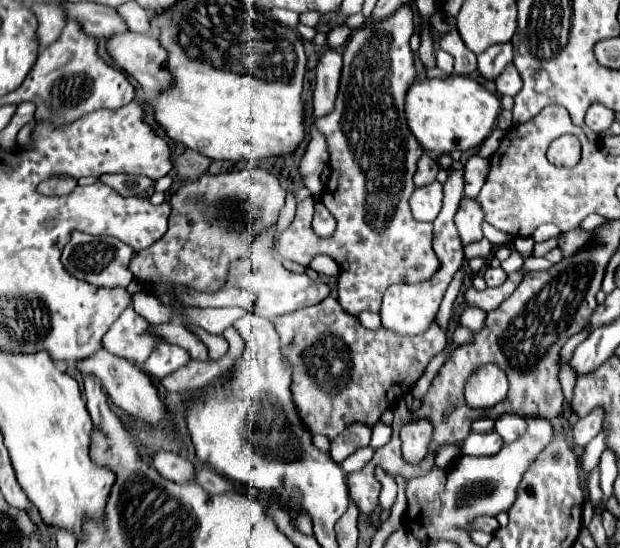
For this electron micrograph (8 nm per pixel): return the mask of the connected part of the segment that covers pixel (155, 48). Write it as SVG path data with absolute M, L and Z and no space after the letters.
M125 32L107 38L107 52L113 62L129 76L133 76L147 96L155 96L171 82L165 68L165 50L151 34Z

